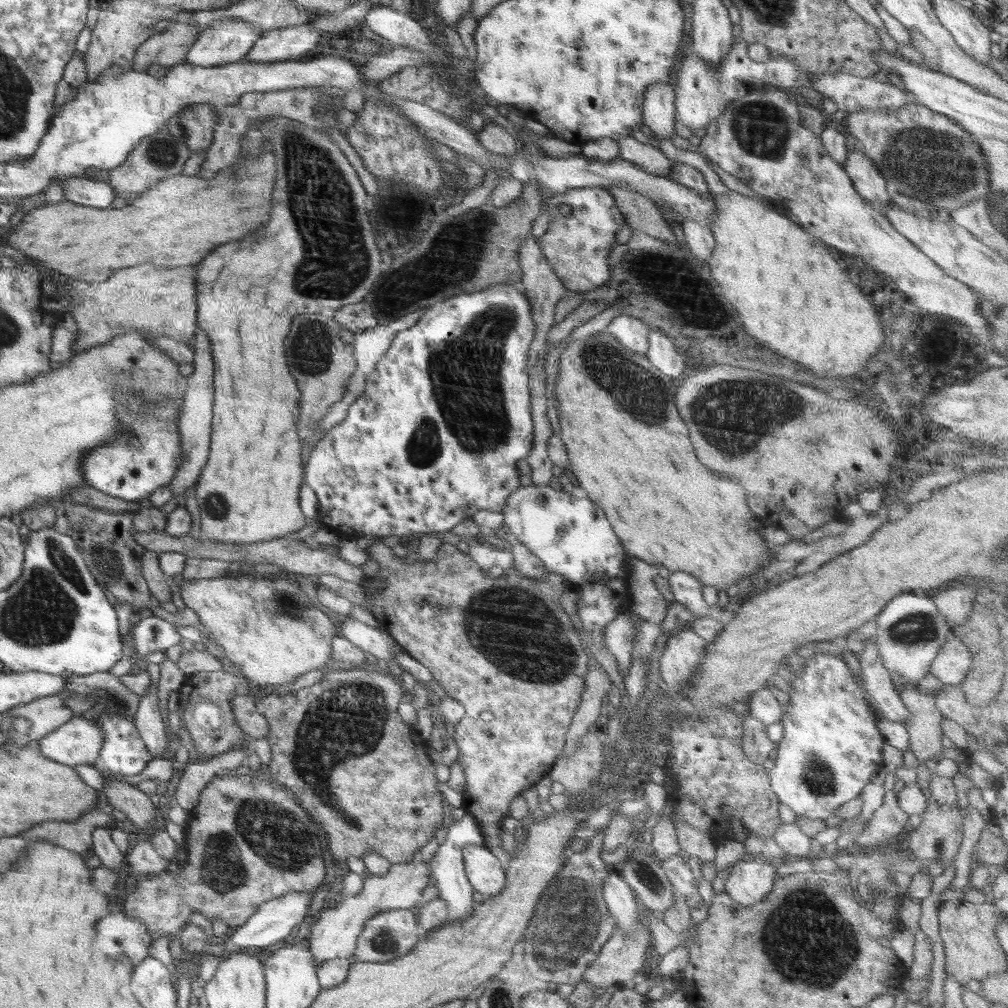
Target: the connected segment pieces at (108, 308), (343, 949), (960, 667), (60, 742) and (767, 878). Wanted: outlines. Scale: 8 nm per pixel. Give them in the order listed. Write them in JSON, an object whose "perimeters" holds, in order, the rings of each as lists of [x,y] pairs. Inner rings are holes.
{"perimeters":[[[[140,264],[122,270],[114,280],[96,286],[94,282],[66,282],[74,284],[72,313],[77,324],[76,342],[71,346],[74,353],[104,345],[117,336],[134,331],[193,343],[193,331],[197,326],[198,281],[186,268],[158,270],[154,264]]],[[[419,853],[410,861],[392,864],[388,874],[384,876],[366,875],[362,890],[350,898],[341,898],[336,906],[327,905],[319,913],[316,923],[310,928],[307,948],[312,956],[314,967],[318,969],[328,960],[349,959],[356,951],[358,935],[364,930],[366,920],[378,912],[396,908],[409,909],[420,905],[424,888],[428,885],[430,868],[420,857]]],[[[952,638],[942,646],[938,656],[930,664],[929,672],[943,684],[963,684],[970,670],[972,655],[960,639]]],[[[76,715],[39,741],[42,755],[74,766],[98,761],[105,734],[92,720]]],[[[746,855],[726,878],[725,892],[743,906],[756,904],[764,900],[777,878],[777,867],[772,862]]]]}

